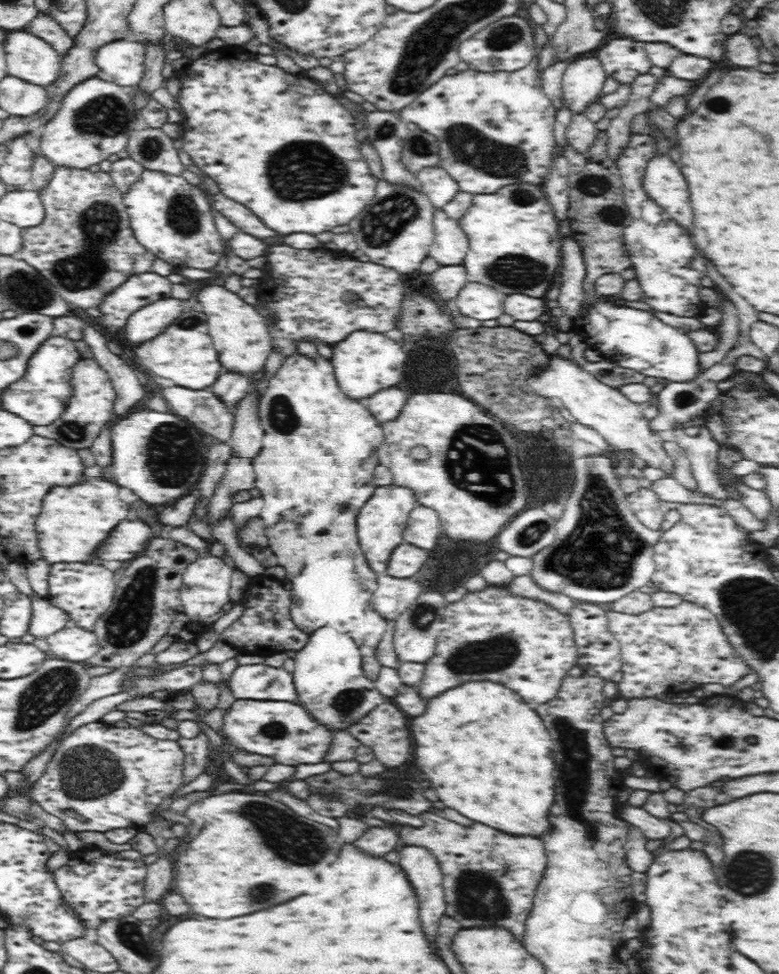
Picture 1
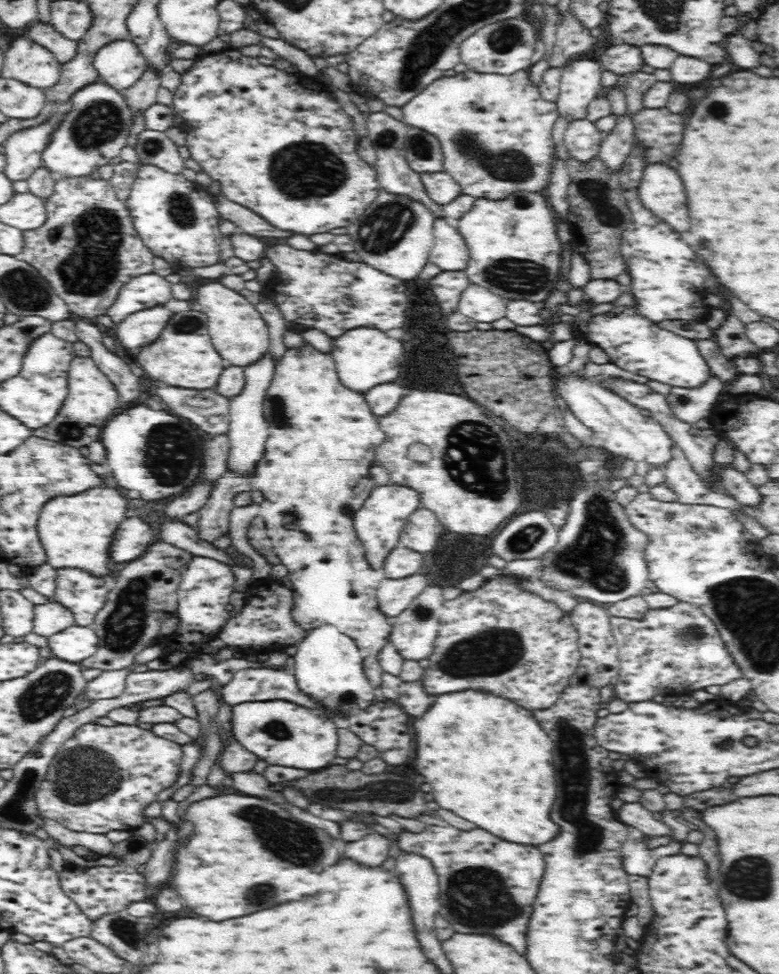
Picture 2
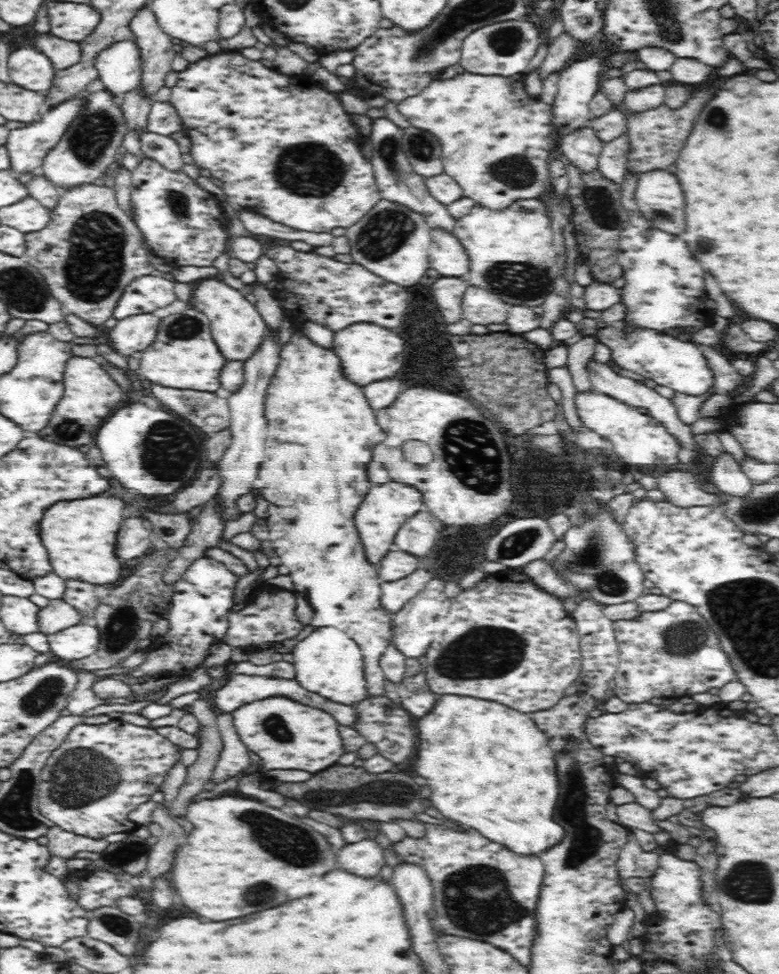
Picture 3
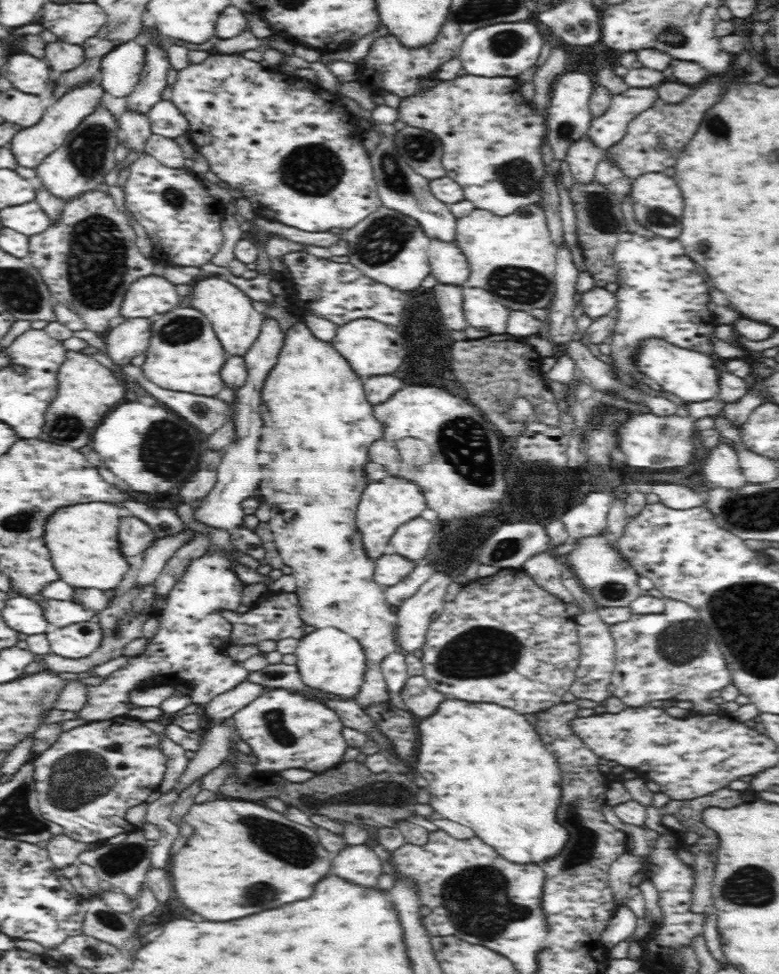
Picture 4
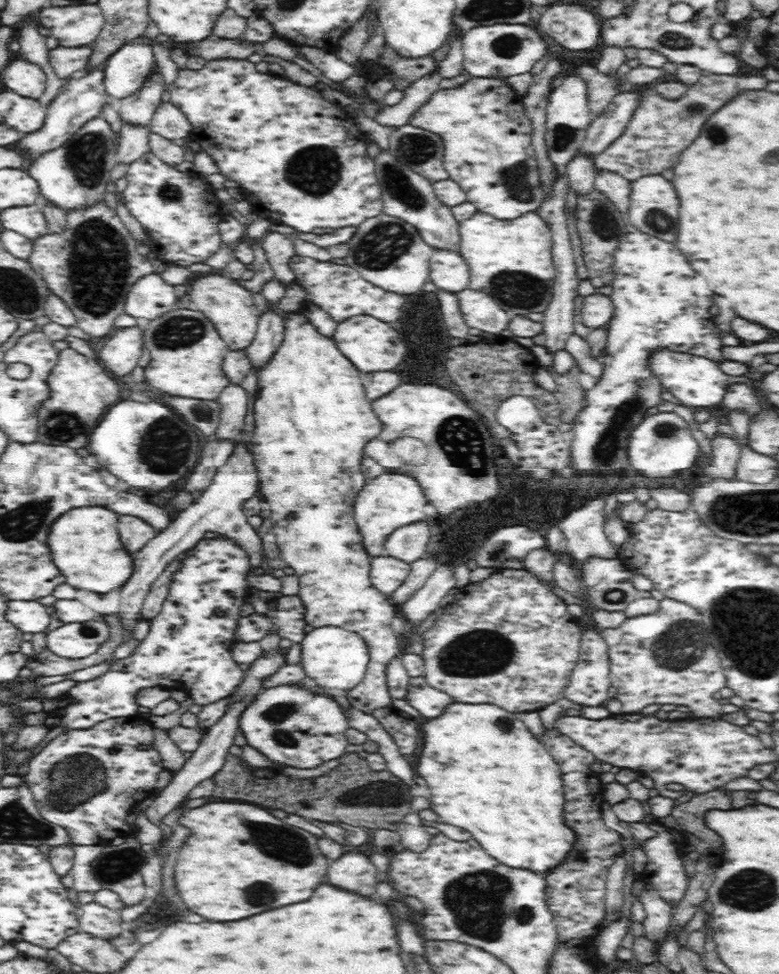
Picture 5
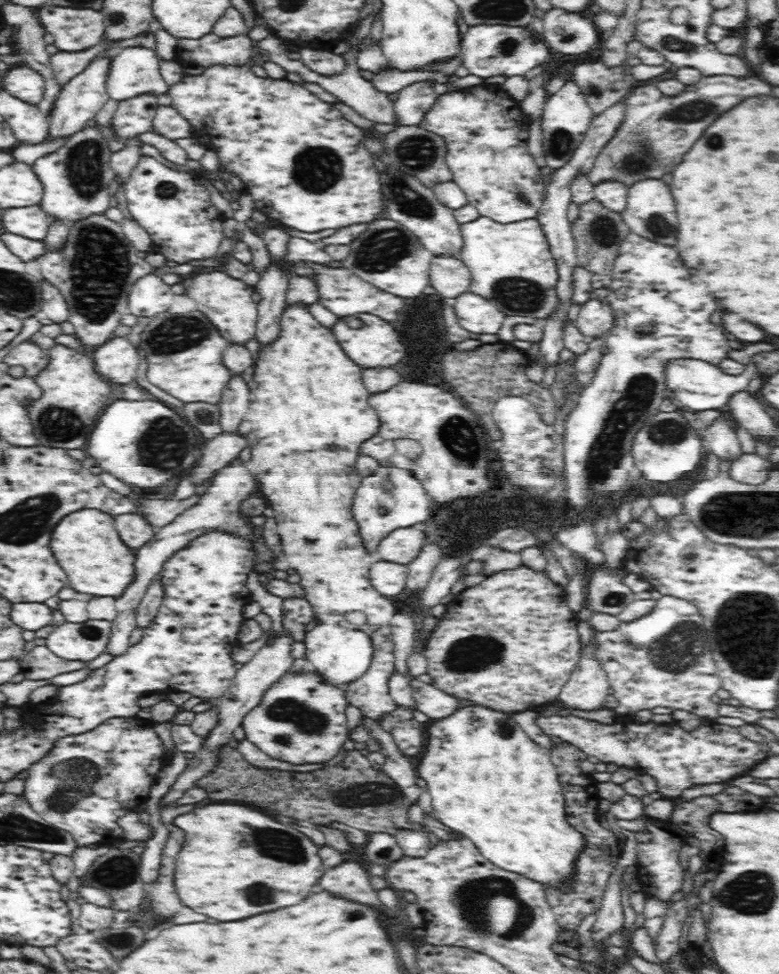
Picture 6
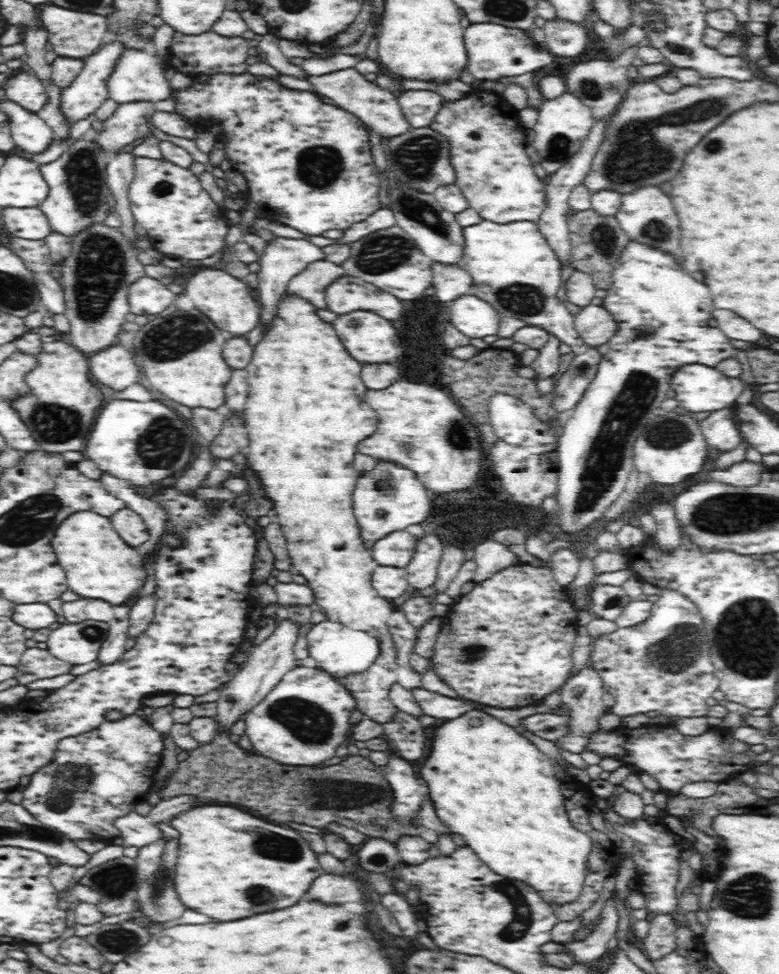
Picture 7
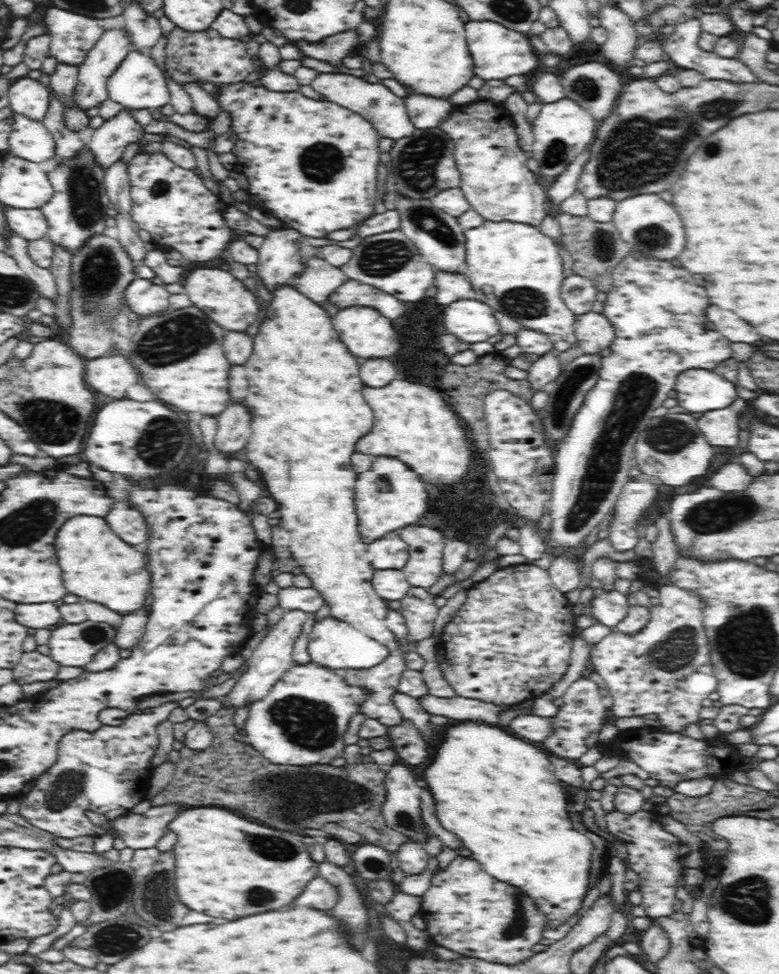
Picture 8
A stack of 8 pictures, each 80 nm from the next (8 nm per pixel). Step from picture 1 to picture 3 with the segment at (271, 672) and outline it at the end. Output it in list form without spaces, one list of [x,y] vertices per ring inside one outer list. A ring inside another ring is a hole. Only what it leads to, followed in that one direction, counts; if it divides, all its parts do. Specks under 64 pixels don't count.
[[[238,674],[234,676],[228,684],[224,687],[218,688],[218,692],[214,692],[214,696],[211,697],[211,701],[215,708],[223,710],[224,712],[232,712],[236,708],[240,708],[243,704],[250,704],[266,697],[291,697],[295,701],[299,701],[305,705],[311,705],[314,708],[322,709],[324,712],[330,713],[341,725],[352,727],[352,724],[356,722],[356,713],[354,713],[354,706],[343,705],[332,702],[316,693],[312,693],[304,688],[295,679],[286,679],[265,675],[247,675]]]

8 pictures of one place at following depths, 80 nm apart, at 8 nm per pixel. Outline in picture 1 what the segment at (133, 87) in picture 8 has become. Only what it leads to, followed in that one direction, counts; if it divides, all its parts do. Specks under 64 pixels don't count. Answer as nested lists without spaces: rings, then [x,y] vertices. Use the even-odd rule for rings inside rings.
[[[131,38],[113,40],[105,44],[97,50],[94,60],[99,69],[104,72],[104,76],[102,76],[104,80],[114,81],[123,87],[130,88],[136,86],[142,80],[142,77],[144,77],[144,72],[146,72],[146,68],[144,67],[145,46]]]

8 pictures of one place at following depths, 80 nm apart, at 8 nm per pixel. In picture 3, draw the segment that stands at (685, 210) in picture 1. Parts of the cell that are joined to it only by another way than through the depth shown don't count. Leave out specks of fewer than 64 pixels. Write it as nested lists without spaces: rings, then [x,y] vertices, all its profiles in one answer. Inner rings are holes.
[[[666,169],[638,174],[635,199],[640,214],[653,223],[653,227],[672,235],[686,230],[684,194],[678,178]]]

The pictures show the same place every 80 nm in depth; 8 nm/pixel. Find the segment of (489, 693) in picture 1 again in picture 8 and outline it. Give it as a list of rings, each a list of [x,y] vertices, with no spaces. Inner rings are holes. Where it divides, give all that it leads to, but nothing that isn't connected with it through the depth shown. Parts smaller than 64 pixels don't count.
[[[458,722],[454,726],[450,726],[442,738],[442,742],[438,744],[436,752],[434,754],[434,760],[428,764],[428,766],[423,770],[424,779],[427,782],[427,793],[432,792],[432,798],[435,802],[435,812],[439,819],[439,823],[442,826],[454,832],[456,836],[463,842],[464,846],[470,850],[471,858],[478,862],[484,871],[498,880],[502,880],[502,883],[507,883],[512,885],[512,887],[521,888],[526,895],[529,895],[533,902],[537,904],[537,908],[541,912],[546,912],[546,914],[552,914],[548,916],[548,928],[552,926],[558,926],[562,922],[566,922],[580,906],[582,906],[582,900],[588,892],[589,888],[589,878],[590,878],[590,868],[591,868],[591,856],[593,855],[593,842],[590,840],[589,836],[578,832],[570,820],[568,802],[566,800],[567,796],[564,796],[562,788],[560,788],[560,780],[554,776],[553,765],[550,763],[546,752],[539,747],[540,745],[530,743],[526,739],[518,738],[506,727],[500,728],[500,726],[490,726],[490,724],[482,724],[482,722]]]

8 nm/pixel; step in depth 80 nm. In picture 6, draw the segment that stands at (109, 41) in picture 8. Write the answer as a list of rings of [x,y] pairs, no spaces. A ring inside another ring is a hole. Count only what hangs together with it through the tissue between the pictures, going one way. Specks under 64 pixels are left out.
[[[96,56],[84,72],[74,76],[72,80],[62,86],[52,108],[50,108],[50,112],[48,112],[49,132],[44,142],[71,137],[89,122],[93,122],[104,103],[110,99],[105,85],[111,68],[110,60],[106,56]]]

